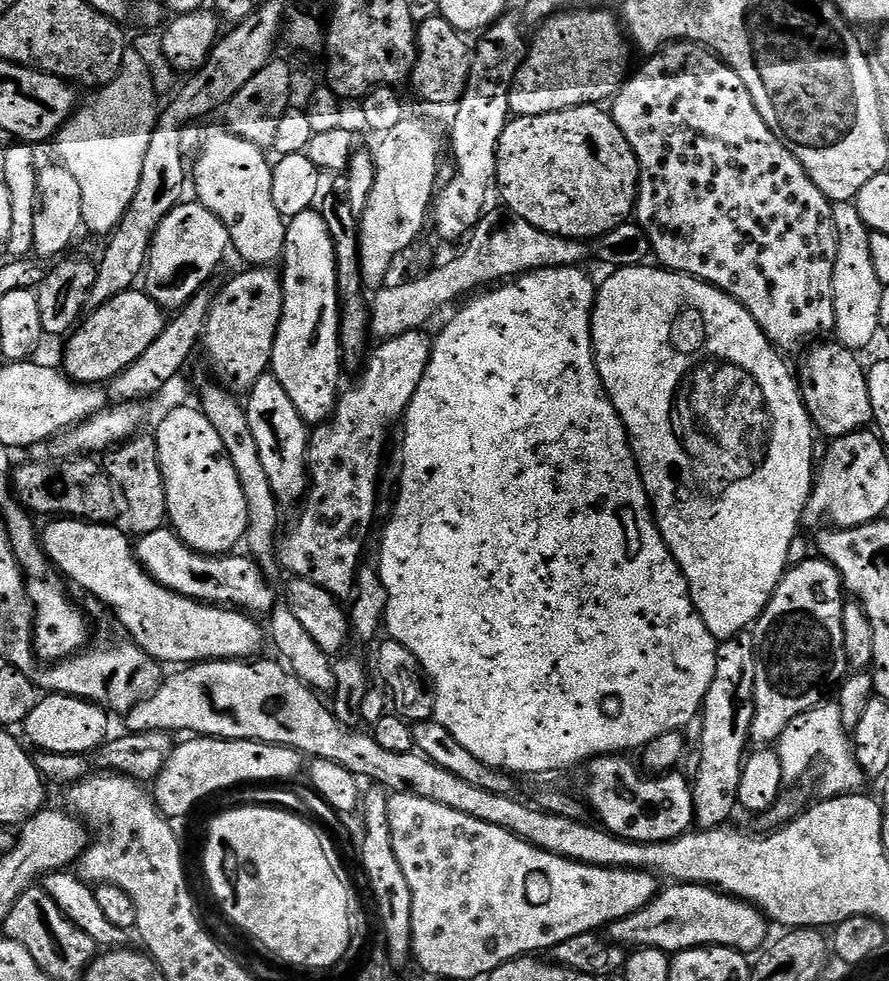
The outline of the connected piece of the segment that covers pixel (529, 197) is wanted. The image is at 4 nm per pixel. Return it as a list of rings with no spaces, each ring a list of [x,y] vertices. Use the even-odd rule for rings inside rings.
[[[583,104],[554,114],[509,119],[496,151],[495,187],[498,192],[500,188],[503,207],[516,219],[530,222],[546,234],[592,242],[633,215],[640,167],[630,142],[626,142],[611,115],[603,107]]]

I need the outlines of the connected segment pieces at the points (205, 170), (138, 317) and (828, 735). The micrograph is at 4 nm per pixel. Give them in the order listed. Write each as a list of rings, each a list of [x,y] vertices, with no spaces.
[[[220,126],[220,128],[212,128],[204,136],[204,141],[200,144],[200,153],[196,156],[196,165],[191,165],[190,168],[190,180],[196,183],[196,196],[195,199],[202,206],[206,206],[206,210],[210,210],[216,215],[219,220],[224,223],[226,230],[228,231],[228,239],[230,241],[231,247],[234,252],[237,252],[242,259],[245,260],[245,265],[248,266],[272,266],[283,257],[284,255],[284,239],[286,238],[286,230],[288,225],[286,223],[285,217],[278,214],[278,206],[274,206],[274,186],[272,185],[272,169],[273,165],[268,164],[265,149],[258,147],[254,142],[246,142],[246,138],[238,138],[232,132],[228,131],[227,127]]]
[[[129,290],[118,294],[118,298],[110,298],[110,302],[106,302],[100,308],[95,309],[91,313],[93,316],[90,317],[91,315],[89,315],[67,337],[68,349],[64,352],[62,371],[69,380],[89,386],[103,385],[105,382],[111,382],[120,372],[125,372],[135,360],[142,358],[142,354],[146,354],[146,350],[150,350],[150,342],[154,342],[154,338],[158,338],[162,334],[166,323],[166,312],[159,304],[149,298],[147,291],[136,291]]]
[[[825,702],[798,714],[798,718],[782,730],[774,751],[782,762],[785,785],[792,786],[813,772],[820,779],[819,795],[831,798],[859,793],[863,789],[860,787],[866,784],[865,774],[858,766],[856,753],[852,751],[852,737],[843,728],[842,714],[836,702]]]

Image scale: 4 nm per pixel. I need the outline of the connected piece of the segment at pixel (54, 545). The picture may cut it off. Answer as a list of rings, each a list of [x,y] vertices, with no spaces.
[[[56,518],[45,524],[48,525],[42,528],[42,547],[52,560],[52,565],[59,568],[71,583],[73,580],[82,591],[101,600],[116,615],[117,622],[132,635],[129,636],[131,643],[136,644],[146,655],[159,660],[161,665],[191,666],[210,660],[248,660],[259,657],[264,644],[266,648],[266,632],[262,624],[256,621],[259,619],[231,606],[204,604],[200,600],[179,596],[153,580],[152,575],[140,565],[133,541],[128,541],[129,533],[123,527],[120,529],[116,524],[90,524],[75,518]]]

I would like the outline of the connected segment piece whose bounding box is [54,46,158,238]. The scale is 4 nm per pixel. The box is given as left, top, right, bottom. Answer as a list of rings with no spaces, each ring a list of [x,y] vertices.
[[[132,46],[125,51],[124,65],[120,68],[118,78],[93,96],[96,97],[85,108],[83,105],[56,133],[54,145],[64,167],[74,174],[74,178],[78,178],[78,187],[82,190],[83,227],[104,238],[116,231],[130,202],[134,202],[134,190],[138,190],[138,182],[142,178],[142,162],[146,158],[146,150],[150,150],[150,138],[156,129],[158,93],[145,59]]]

